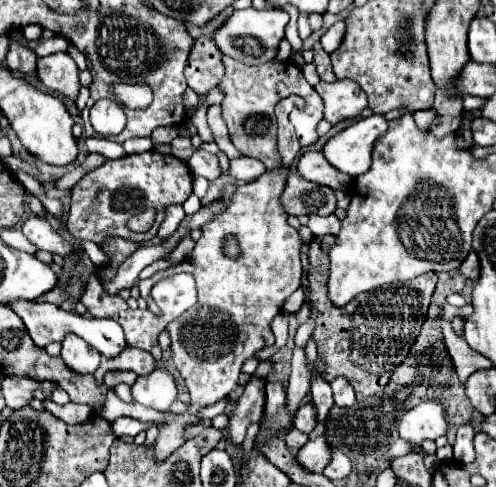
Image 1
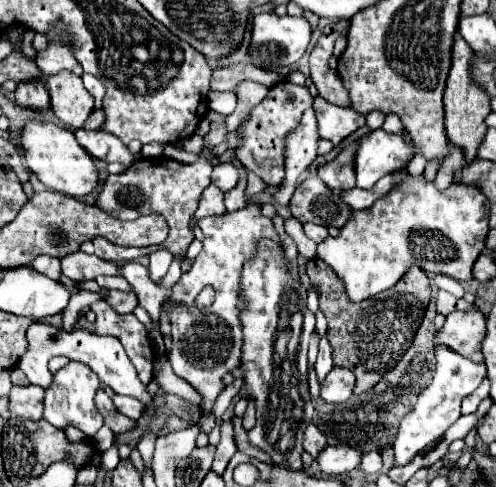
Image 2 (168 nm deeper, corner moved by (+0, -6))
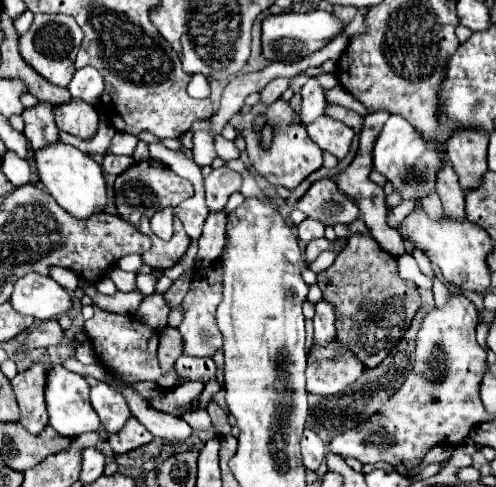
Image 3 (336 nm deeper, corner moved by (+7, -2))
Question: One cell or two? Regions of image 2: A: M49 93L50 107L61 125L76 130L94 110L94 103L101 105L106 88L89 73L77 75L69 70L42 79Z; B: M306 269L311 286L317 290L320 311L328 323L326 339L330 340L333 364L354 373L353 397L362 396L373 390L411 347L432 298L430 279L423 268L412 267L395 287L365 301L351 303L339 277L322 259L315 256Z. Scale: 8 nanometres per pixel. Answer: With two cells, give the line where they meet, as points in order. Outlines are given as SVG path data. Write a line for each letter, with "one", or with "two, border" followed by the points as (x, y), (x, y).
A: two, border (80, 76), (84, 88), (91, 95), (94, 102)
B: one

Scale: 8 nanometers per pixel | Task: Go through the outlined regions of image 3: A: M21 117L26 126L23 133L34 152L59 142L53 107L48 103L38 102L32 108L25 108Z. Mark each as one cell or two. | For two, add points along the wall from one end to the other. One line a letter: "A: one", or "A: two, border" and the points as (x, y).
A: one

